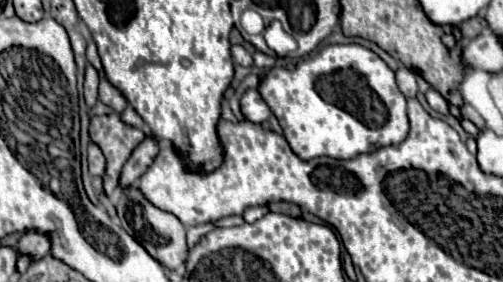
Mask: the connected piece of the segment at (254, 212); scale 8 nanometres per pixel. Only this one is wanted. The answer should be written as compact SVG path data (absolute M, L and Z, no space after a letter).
M267 205L250 207L250 209L246 209L244 211L243 218L246 222L253 223L262 218L269 211L270 210Z

